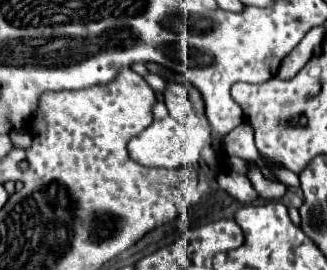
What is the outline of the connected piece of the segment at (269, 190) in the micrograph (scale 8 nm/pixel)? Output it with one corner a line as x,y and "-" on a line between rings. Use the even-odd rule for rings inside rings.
252,169
252,171
248,173
248,179
252,181
252,185
254,185
254,189
258,191
258,195
264,197
264,199
280,199
280,197
288,191
288,187
286,187
284,183
266,179
258,169

